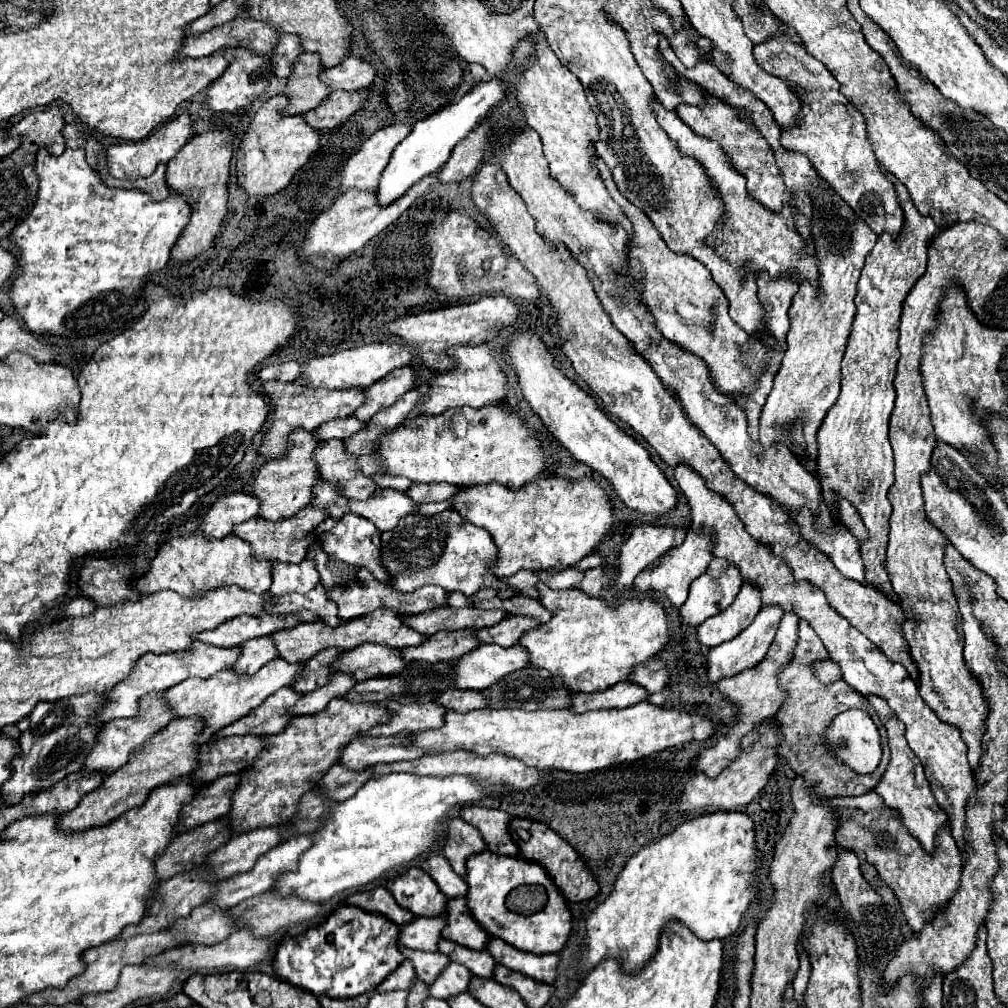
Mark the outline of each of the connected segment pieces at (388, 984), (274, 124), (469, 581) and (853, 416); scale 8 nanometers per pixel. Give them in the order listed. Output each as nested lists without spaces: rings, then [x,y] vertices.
[[[403,960],[401,966],[397,966],[397,970],[393,970],[377,988],[375,992],[389,992],[389,990],[407,990],[407,986],[411,986],[411,982],[415,980],[415,970],[413,966]]]
[[[283,94],[269,98],[253,116],[237,148],[237,186],[249,196],[267,196],[283,190],[295,172],[309,160],[319,146],[319,132],[311,130],[301,116],[283,118],[281,108],[287,104]]]
[[[443,510],[435,516],[407,514],[395,530],[381,534],[381,564],[391,574],[391,588],[401,594],[413,592],[425,584],[435,584],[449,594],[461,592],[471,596],[481,588],[495,588],[499,598],[509,598],[515,590],[503,586],[503,582],[489,570],[495,558],[497,550],[487,530],[459,518],[453,510]]]
[[[879,164],[879,168],[891,182],[895,182],[897,200],[905,214],[903,230],[899,232],[899,236],[879,234],[877,244],[867,254],[855,296],[857,312],[841,362],[841,394],[835,406],[827,412],[827,418],[823,420],[823,430],[819,430],[817,466],[825,506],[829,508],[835,524],[843,526],[837,514],[837,498],[845,498],[853,504],[863,524],[867,526],[867,540],[861,546],[865,580],[883,588],[883,594],[891,602],[901,604],[899,596],[891,588],[889,572],[885,570],[885,550],[891,516],[887,492],[893,484],[893,450],[887,434],[889,416],[895,402],[893,380],[899,360],[899,316],[903,300],[907,298],[913,282],[923,276],[923,270],[927,266],[927,246],[933,234],[937,232],[937,226],[931,216],[923,216],[915,210],[907,188],[895,176],[891,176],[891,172],[883,168],[883,164]]]

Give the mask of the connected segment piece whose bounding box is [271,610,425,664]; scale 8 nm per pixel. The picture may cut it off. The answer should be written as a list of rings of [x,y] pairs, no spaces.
[[[375,610],[373,614],[343,622],[335,628],[323,626],[323,622],[319,622],[319,620],[317,622],[303,622],[303,624],[297,624],[295,628],[279,630],[279,632],[271,634],[271,640],[273,640],[273,644],[279,652],[279,658],[283,658],[291,664],[297,664],[297,662],[309,660],[311,656],[315,656],[319,650],[325,650],[325,648],[351,650],[359,644],[371,642],[371,644],[381,644],[381,646],[401,650],[401,648],[407,648],[407,646],[419,646],[419,642],[423,642],[425,638],[419,632],[403,626],[403,618],[399,618],[399,614],[395,614],[393,610]]]

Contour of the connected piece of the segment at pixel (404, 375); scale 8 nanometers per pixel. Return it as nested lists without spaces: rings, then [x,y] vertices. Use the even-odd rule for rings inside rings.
[[[409,366],[393,370],[391,374],[373,382],[371,386],[367,386],[363,390],[365,392],[365,402],[355,410],[355,416],[361,422],[367,422],[367,418],[371,418],[371,414],[375,414],[375,410],[379,410],[383,406],[391,406],[409,388],[415,388],[413,370]]]

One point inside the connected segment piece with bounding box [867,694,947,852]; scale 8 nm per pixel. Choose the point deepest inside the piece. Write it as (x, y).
(903, 786)

